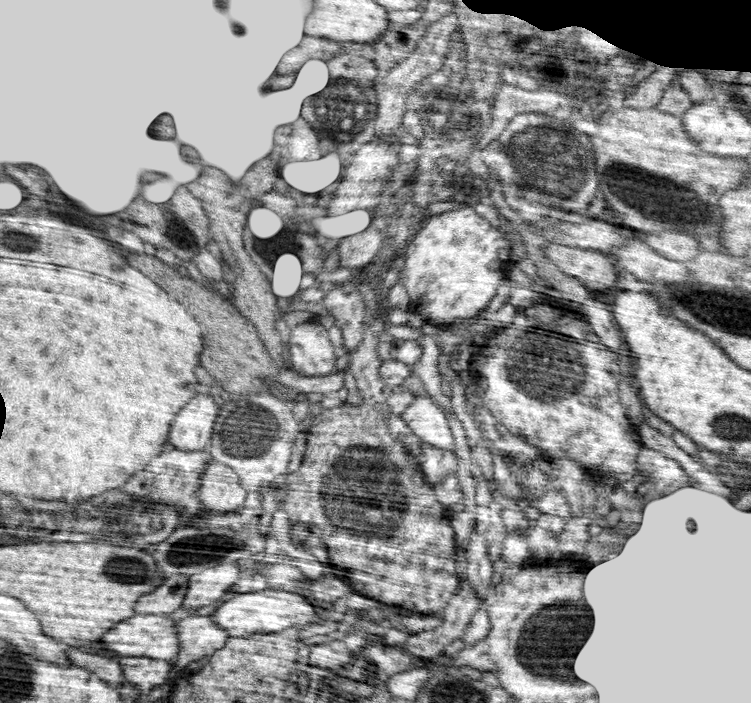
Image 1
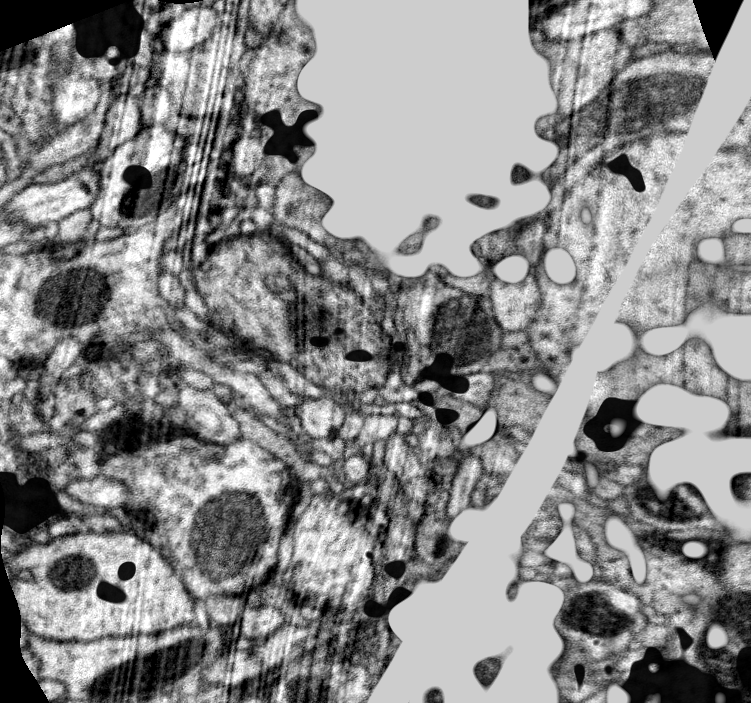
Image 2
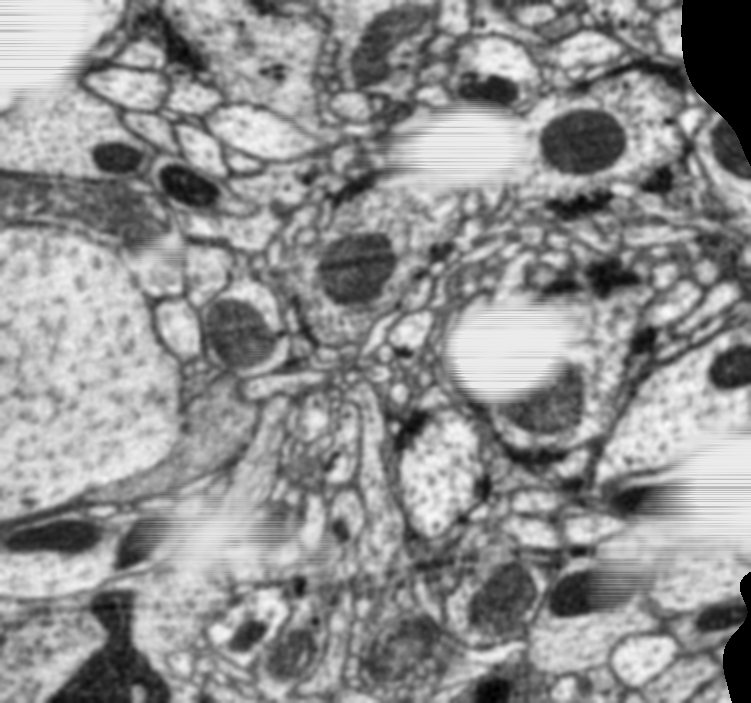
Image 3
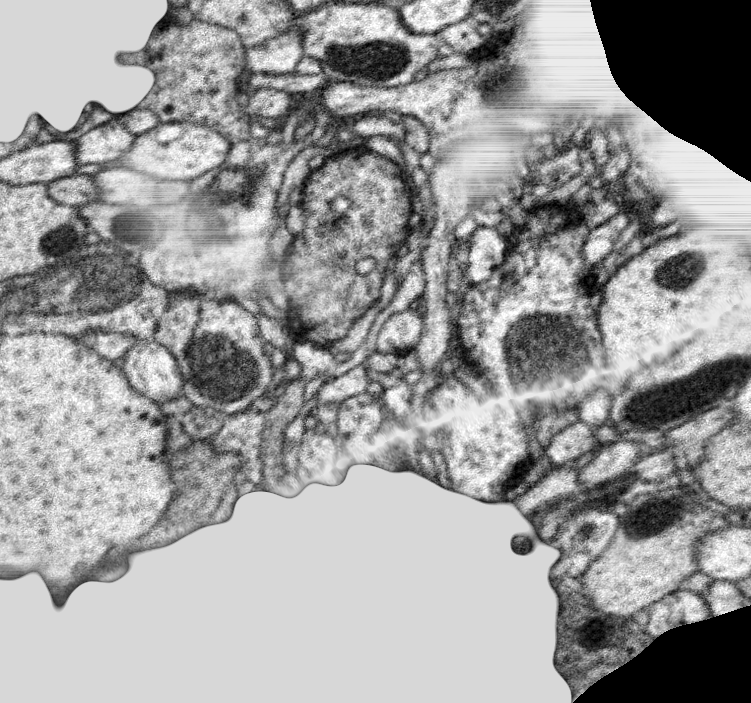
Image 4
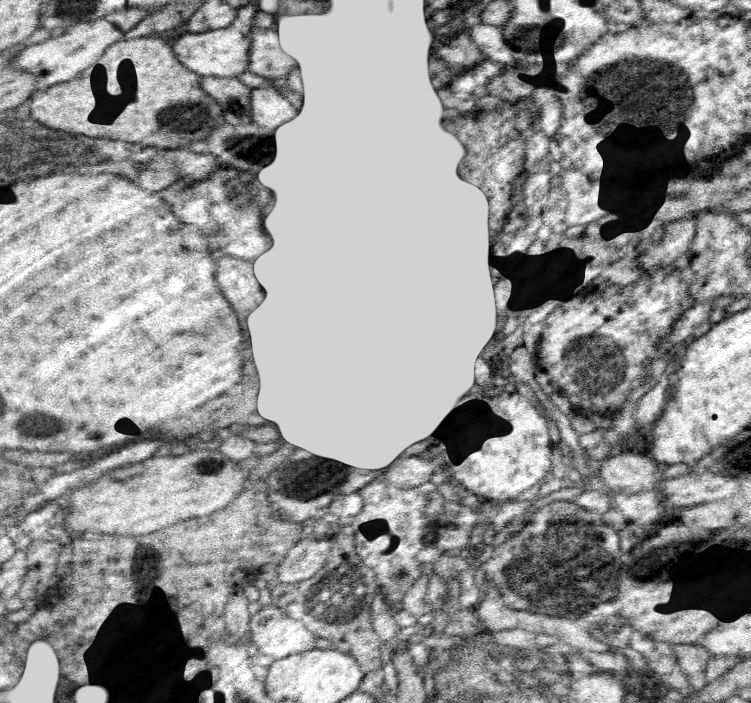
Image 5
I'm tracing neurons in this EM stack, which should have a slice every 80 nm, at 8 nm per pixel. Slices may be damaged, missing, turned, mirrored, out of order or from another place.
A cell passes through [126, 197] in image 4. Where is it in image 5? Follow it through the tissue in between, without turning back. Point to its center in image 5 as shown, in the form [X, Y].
[272, 111]

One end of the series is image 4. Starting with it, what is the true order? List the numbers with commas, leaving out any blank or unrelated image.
4, 2, 3, 1, 5

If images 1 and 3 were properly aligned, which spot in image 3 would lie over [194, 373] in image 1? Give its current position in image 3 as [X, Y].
[185, 388]

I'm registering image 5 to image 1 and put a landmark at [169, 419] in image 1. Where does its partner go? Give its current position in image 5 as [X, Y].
[207, 283]

